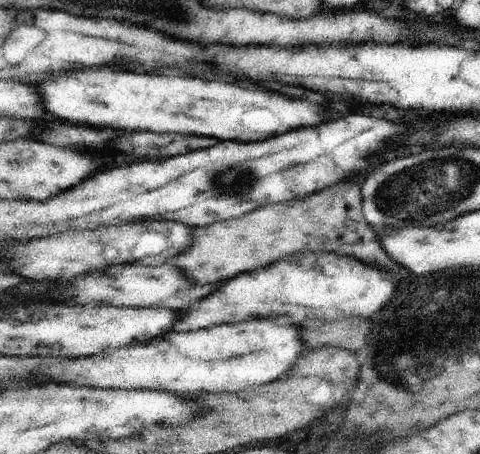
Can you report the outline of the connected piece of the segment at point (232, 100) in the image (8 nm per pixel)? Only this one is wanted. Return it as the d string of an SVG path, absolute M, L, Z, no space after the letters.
M96 68L68 76L46 78L42 82L46 110L62 120L92 126L112 126L124 130L180 132L212 136L218 140L262 142L288 130L318 126L328 118L326 108L308 100L290 98L270 90L238 88L236 84L208 82L200 78L166 78L160 74L132 74Z

